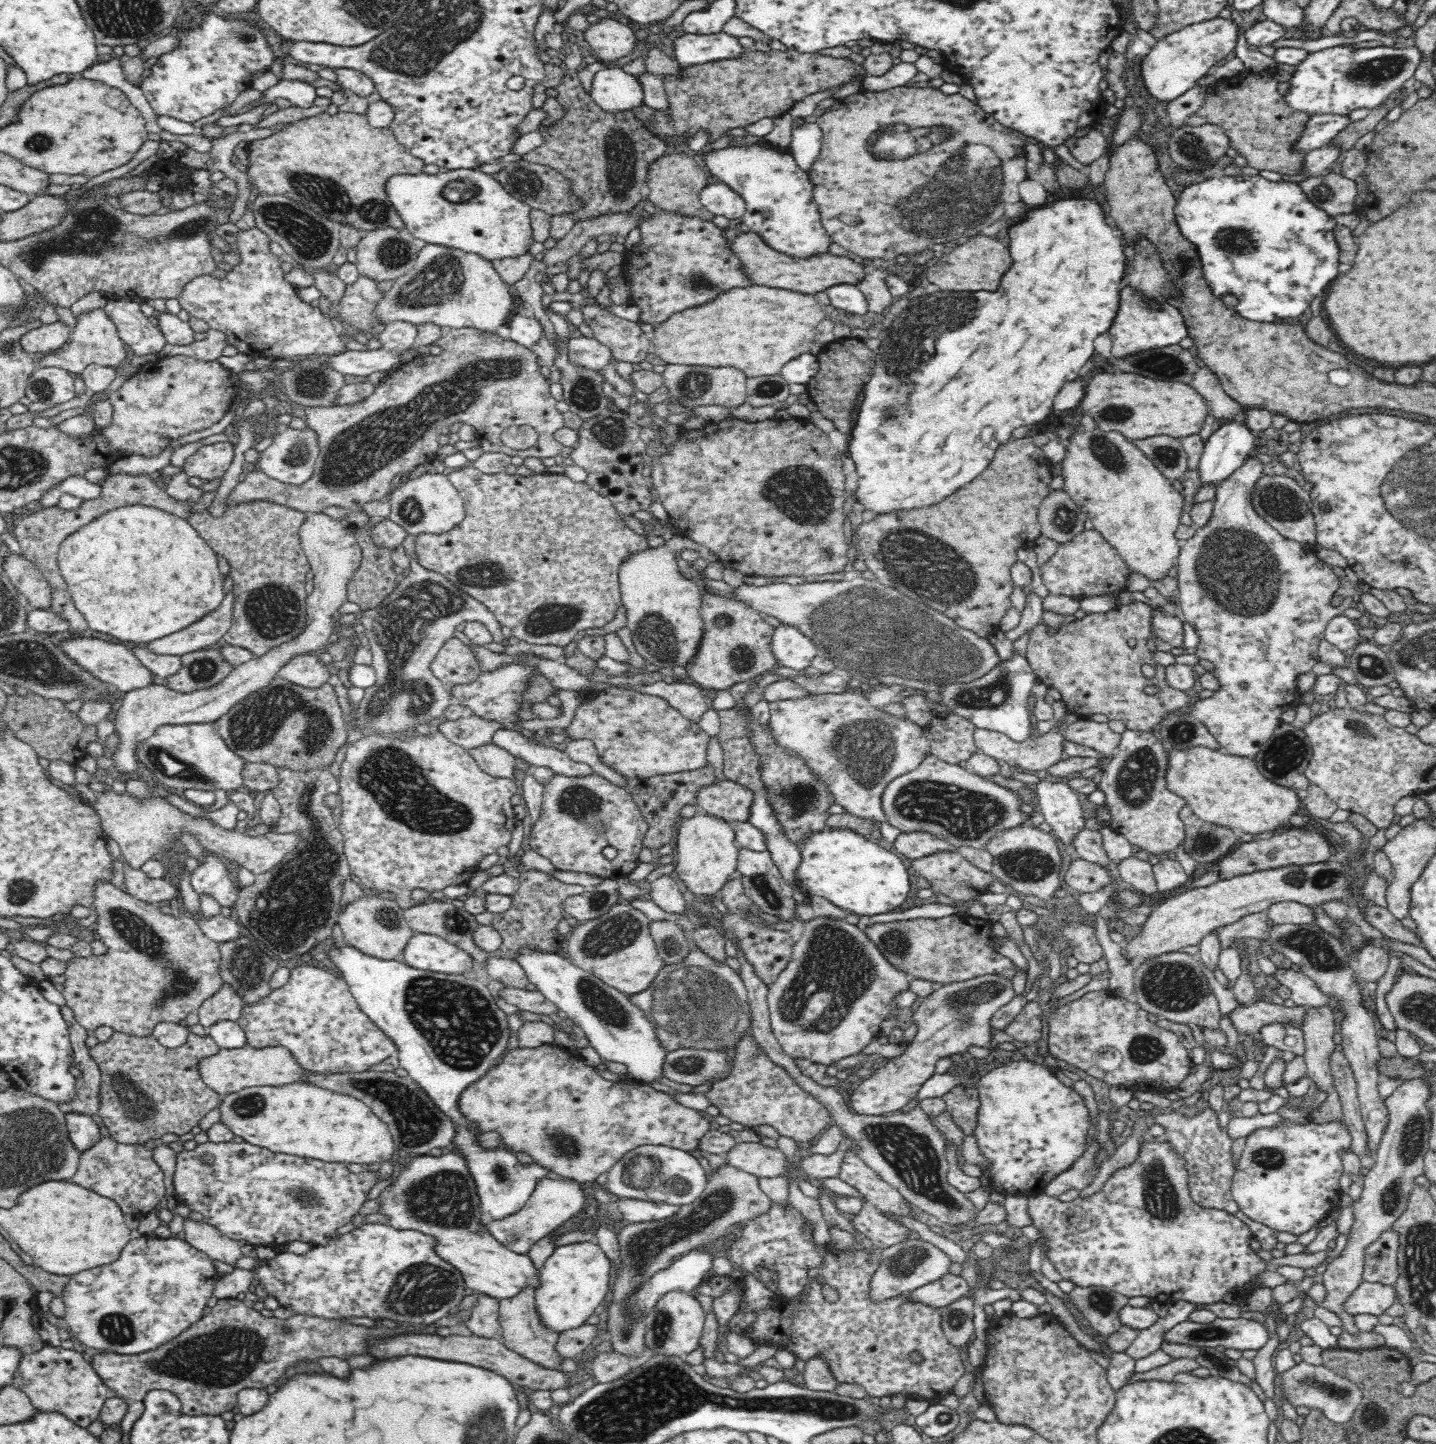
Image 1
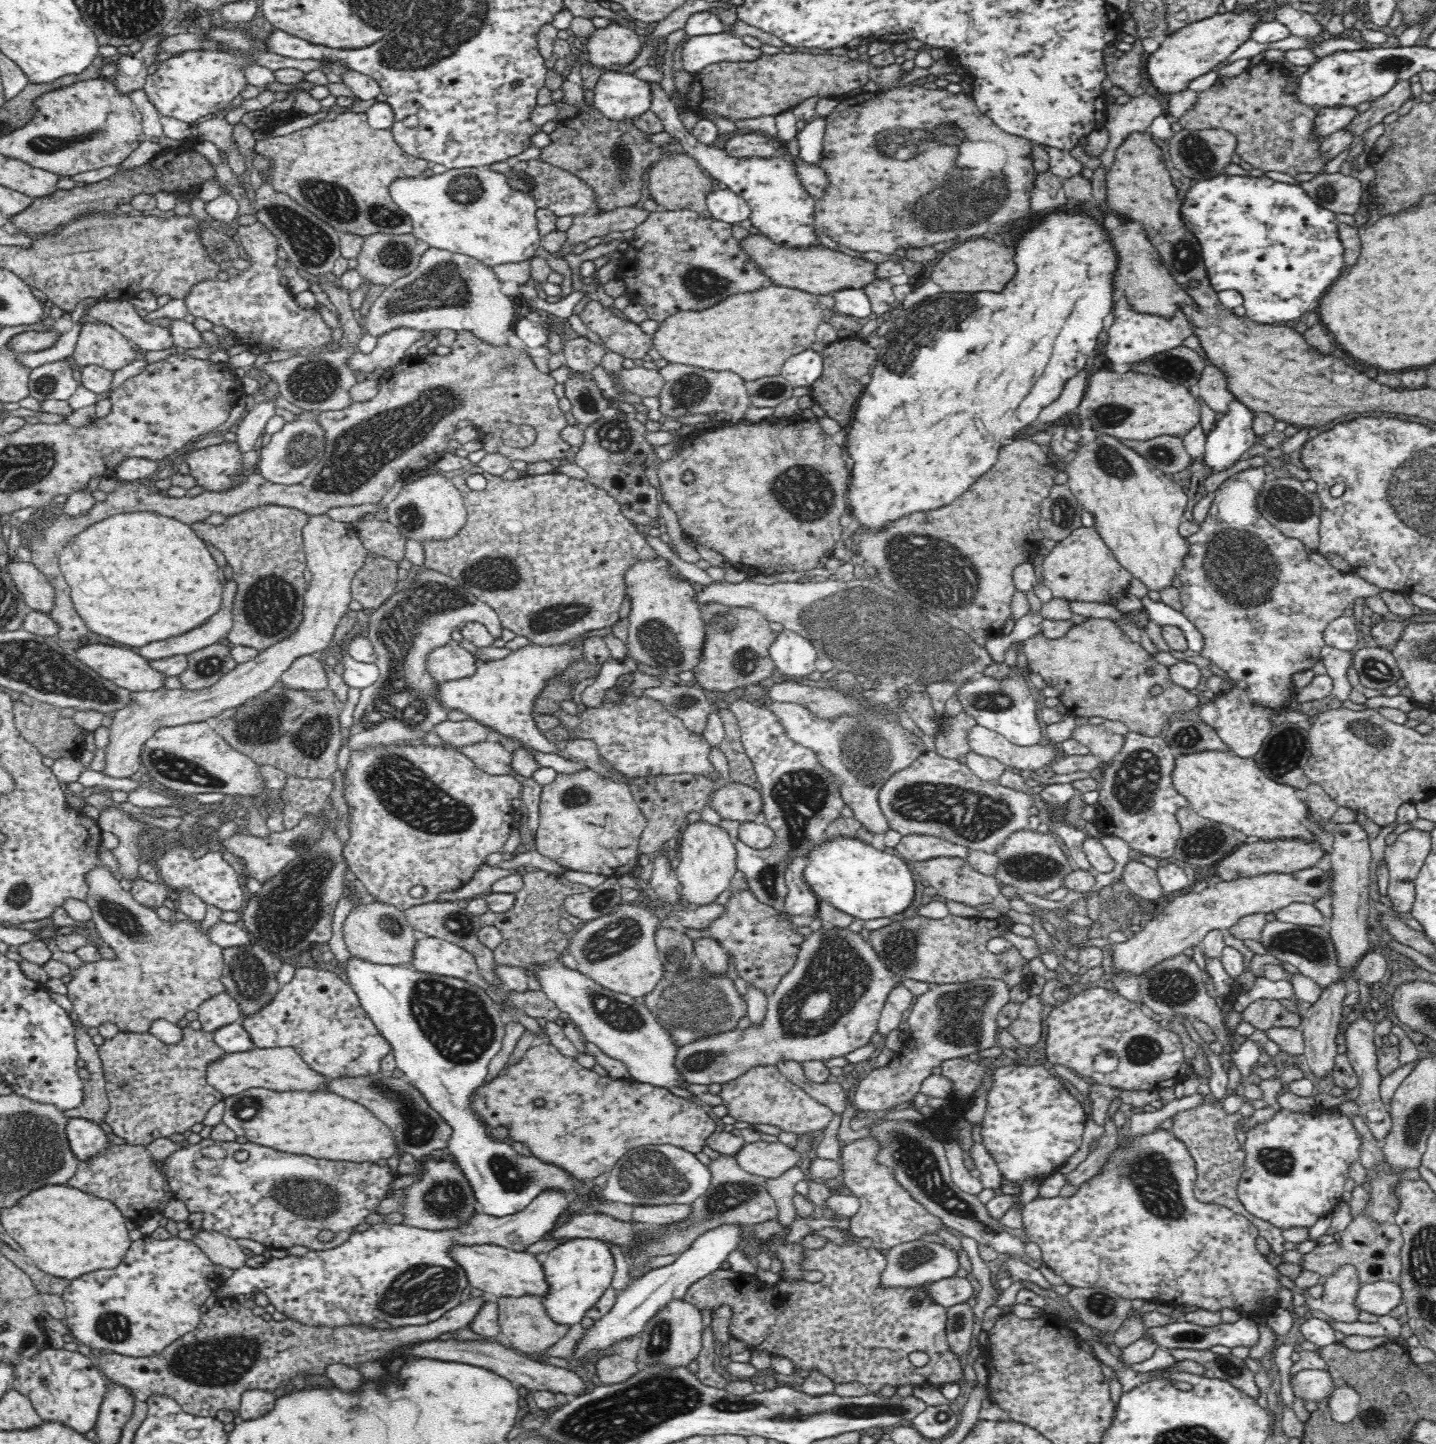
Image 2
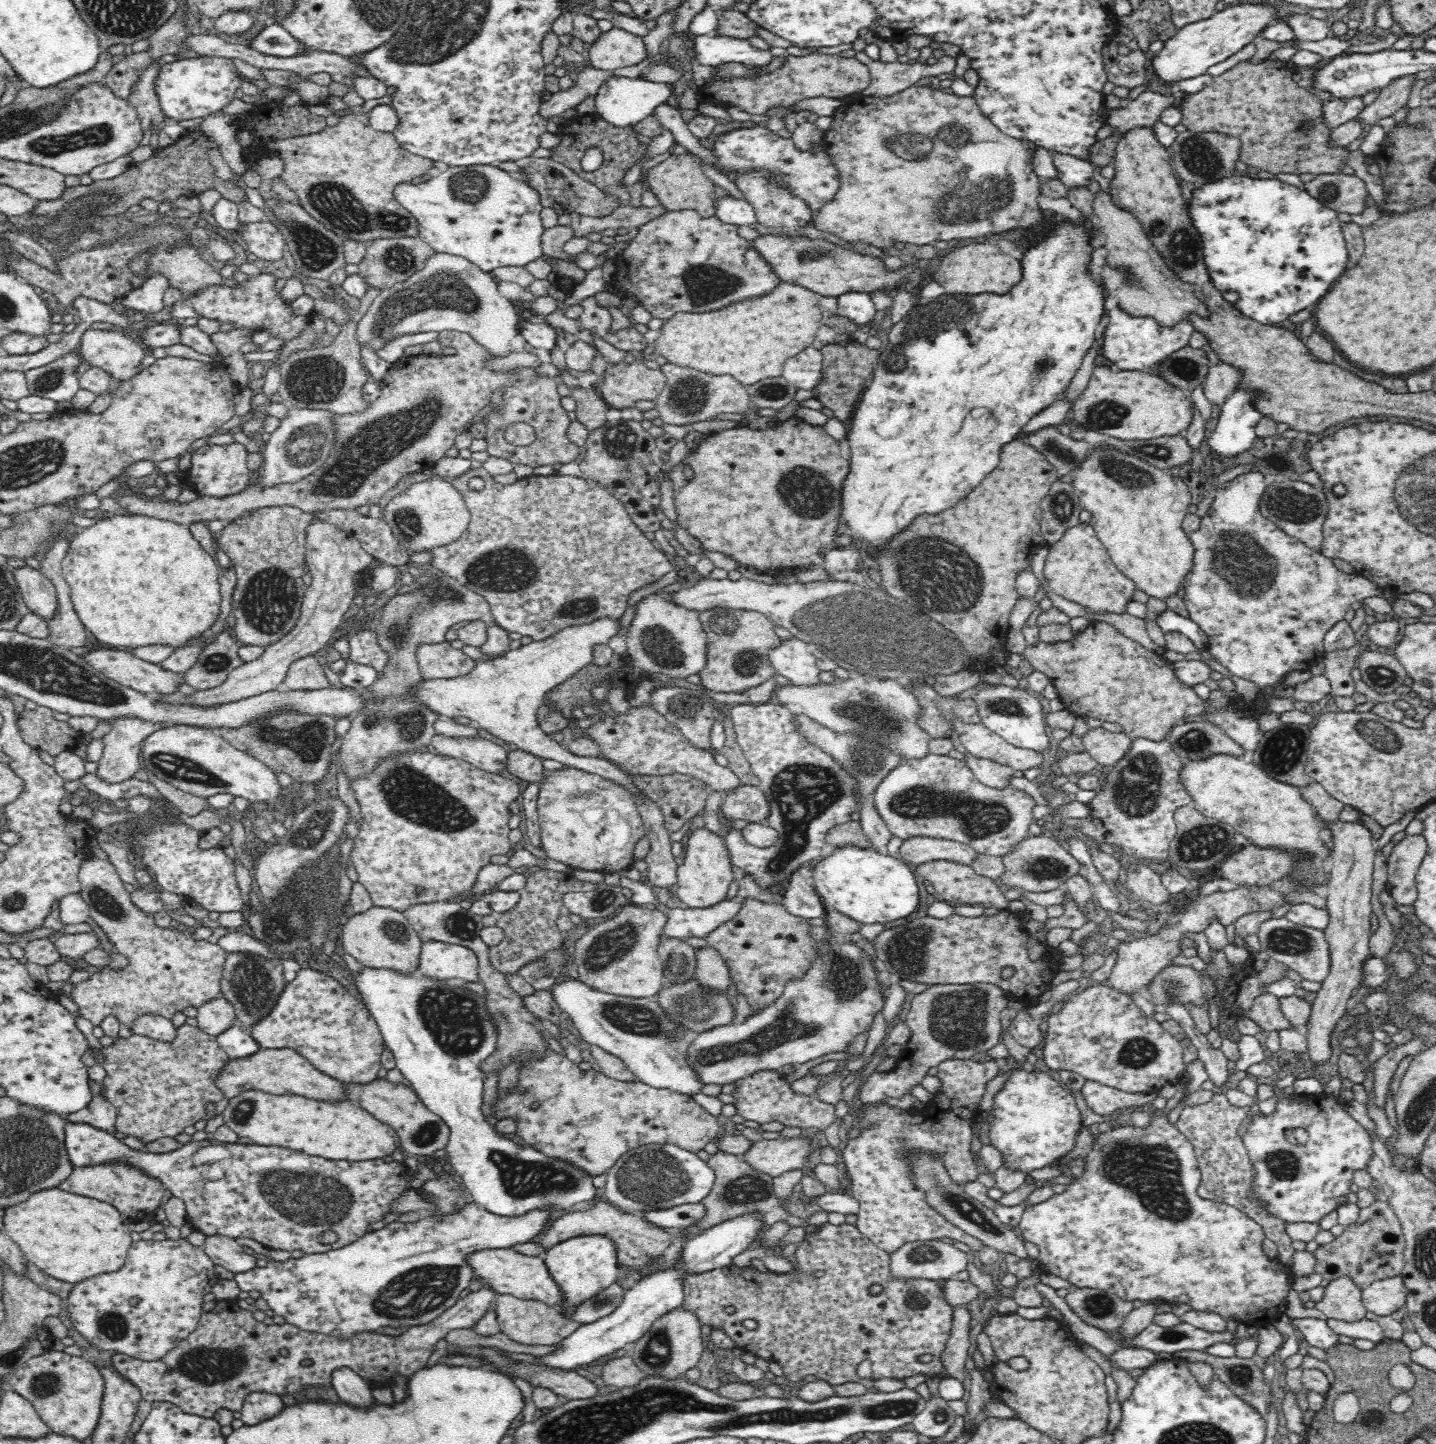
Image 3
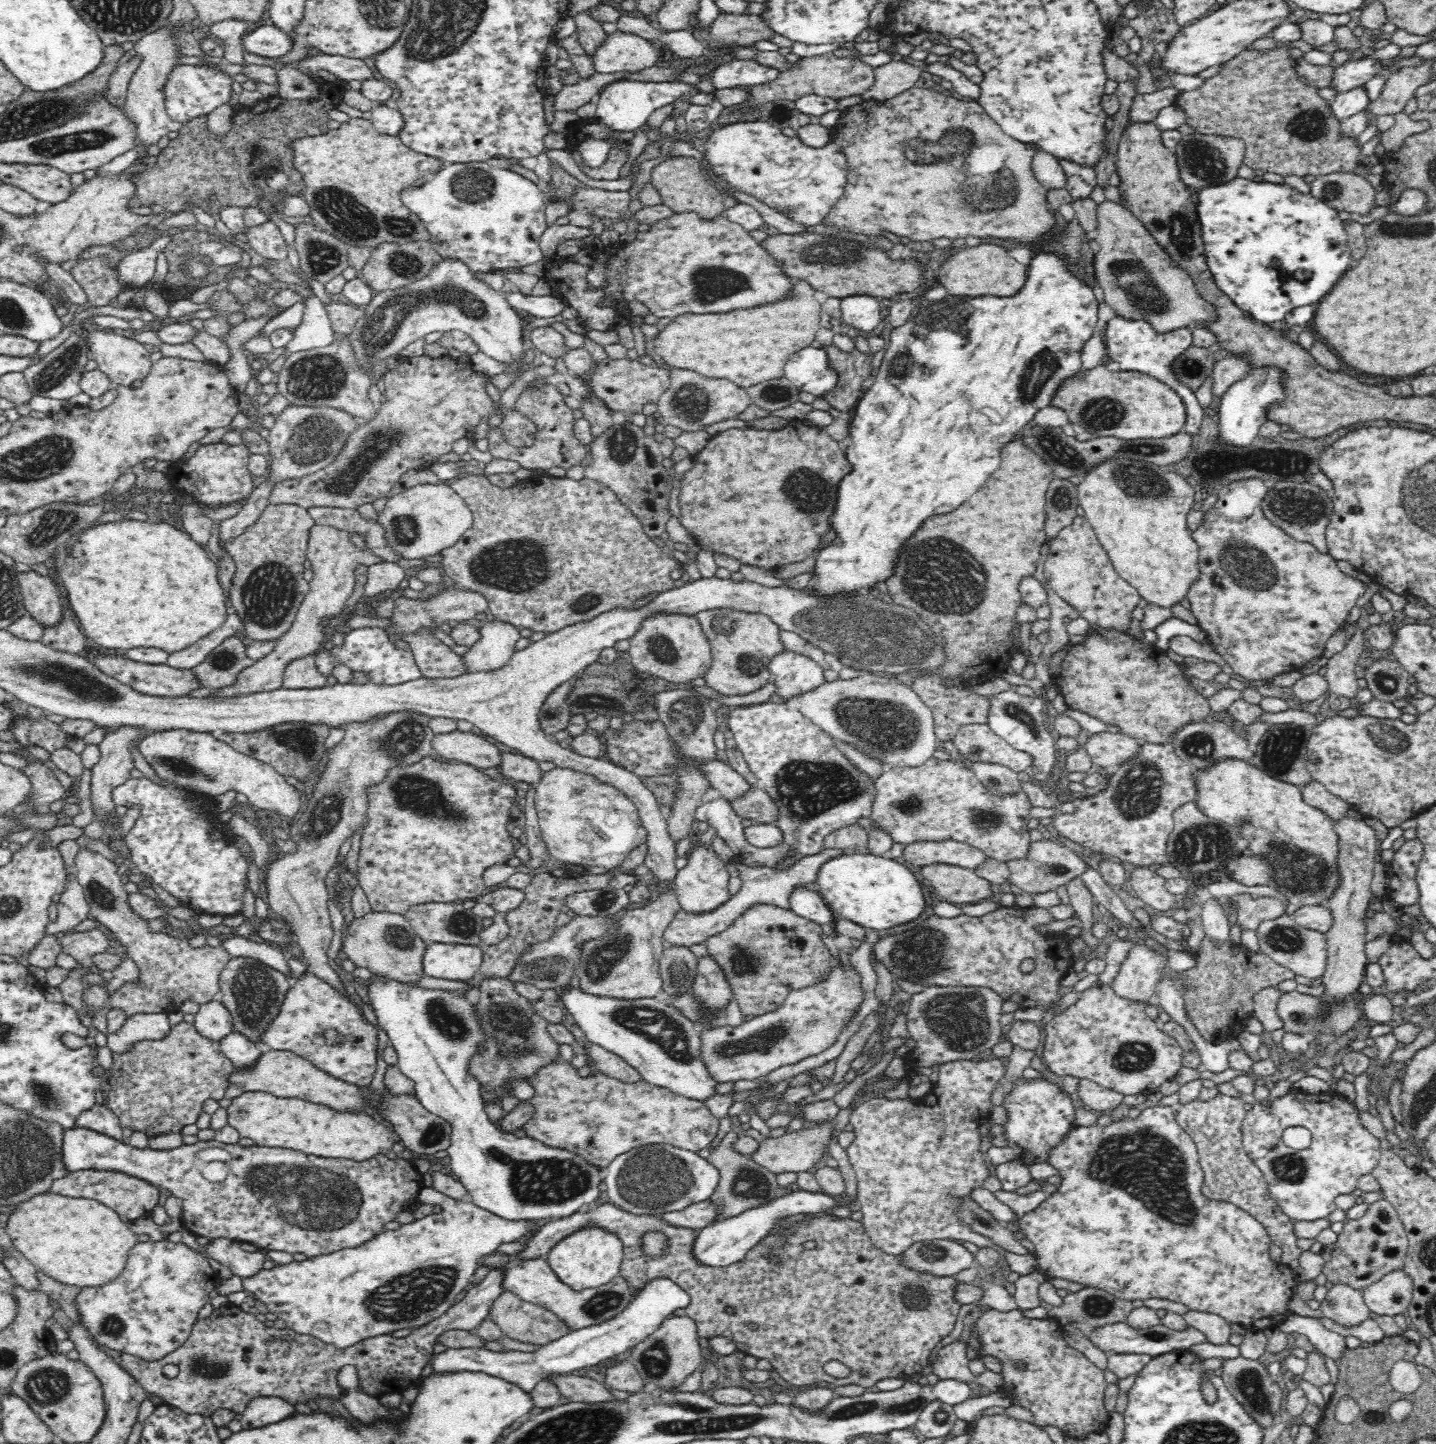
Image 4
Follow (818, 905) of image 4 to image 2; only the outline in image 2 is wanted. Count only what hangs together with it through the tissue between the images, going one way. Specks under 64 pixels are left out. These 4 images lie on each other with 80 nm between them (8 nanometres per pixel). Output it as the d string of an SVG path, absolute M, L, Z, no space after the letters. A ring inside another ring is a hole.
M792 856L786 862L786 868L784 868L784 878L788 887L785 900L786 913L794 916L801 914L813 914L816 916L819 908L818 899L802 878L802 872L804 872L806 864L806 857Z

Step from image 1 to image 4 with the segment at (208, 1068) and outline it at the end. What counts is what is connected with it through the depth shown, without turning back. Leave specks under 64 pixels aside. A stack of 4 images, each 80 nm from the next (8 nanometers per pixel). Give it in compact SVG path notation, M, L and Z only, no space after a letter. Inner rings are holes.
M274 1050L260 1054L260 1058L248 1068L234 1068L228 1076L228 1088L225 1098L233 1099L244 1092L262 1091L284 1098L300 1098L336 1111L352 1113L366 1110L366 1100L358 1085L344 1082L314 1066L309 1060L290 1051Z

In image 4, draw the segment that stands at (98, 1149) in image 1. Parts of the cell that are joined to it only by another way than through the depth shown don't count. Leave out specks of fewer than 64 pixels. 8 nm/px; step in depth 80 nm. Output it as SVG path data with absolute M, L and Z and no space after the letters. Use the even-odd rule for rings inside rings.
M92 1168L69 1173L64 1178L52 1182L52 1187L50 1187L49 1191L72 1198L97 1200L114 1209L120 1215L120 1218L127 1222L142 1216L149 1216L154 1206L159 1204L158 1199L160 1196L160 1188L151 1183L146 1183L146 1181L142 1181L138 1177L132 1177L126 1175L126 1173L92 1170Z

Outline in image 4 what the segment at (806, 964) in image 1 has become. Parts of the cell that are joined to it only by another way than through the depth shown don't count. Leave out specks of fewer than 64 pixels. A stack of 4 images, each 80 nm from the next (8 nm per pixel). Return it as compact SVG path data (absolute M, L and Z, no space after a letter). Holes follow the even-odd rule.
M839 951L836 964L832 964L827 975L820 976L816 984L792 990L776 1010L754 1016L736 1027L725 1023L720 1025L720 1028L700 1030L700 1059L708 1068L712 1079L720 1081L720 1083L754 1080L754 1078L770 1074L781 1066L803 1061L828 1050L851 1019L857 1016L861 1009L861 1002L865 999L865 992L861 985L861 974L849 961L851 954L852 951L849 953Z

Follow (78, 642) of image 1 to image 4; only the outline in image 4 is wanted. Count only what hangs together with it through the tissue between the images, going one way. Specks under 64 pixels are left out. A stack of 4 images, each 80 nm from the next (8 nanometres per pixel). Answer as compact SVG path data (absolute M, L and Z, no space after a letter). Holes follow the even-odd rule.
M98 653L95 655L93 664L107 676L127 684L129 688L136 690L142 695L160 696L160 697L182 697L187 696L188 692L199 688L197 678L191 670L180 670L171 668L166 664L147 664L130 660L123 654Z

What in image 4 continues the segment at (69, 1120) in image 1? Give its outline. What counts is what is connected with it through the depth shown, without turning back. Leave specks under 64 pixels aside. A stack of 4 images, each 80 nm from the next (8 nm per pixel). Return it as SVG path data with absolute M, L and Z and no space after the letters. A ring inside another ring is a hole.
M80 1126L64 1131L61 1156L69 1173L90 1168L126 1173L158 1188L166 1188L172 1195L183 1200L183 1223L195 1236L204 1236L211 1240L245 1241L268 1251L284 1251L291 1255L302 1253L307 1257L331 1254L344 1248L357 1248L368 1243L368 1240L384 1231L386 1222L394 1220L394 1216L402 1210L402 1204L417 1196L423 1187L423 1176L418 1174L410 1160L402 1158L392 1160L384 1153L358 1162L350 1159L308 1156L288 1148L225 1144L213 1139L166 1151L148 1148L138 1150L129 1146L127 1141L120 1142ZM206 1148L222 1148L230 1152L232 1158L228 1161L229 1170L223 1182L208 1182L200 1175L200 1163L196 1160L196 1154L200 1150L206 1151Z

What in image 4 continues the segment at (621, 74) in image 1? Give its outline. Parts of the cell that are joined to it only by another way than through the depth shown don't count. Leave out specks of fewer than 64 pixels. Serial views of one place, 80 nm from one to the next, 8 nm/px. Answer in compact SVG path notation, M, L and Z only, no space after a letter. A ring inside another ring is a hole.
M628 78L614 80L600 90L595 118L614 131L638 130L650 118L652 112L674 102L684 92L692 92L695 95L698 91L696 87L692 88L691 84L684 82L640 82Z

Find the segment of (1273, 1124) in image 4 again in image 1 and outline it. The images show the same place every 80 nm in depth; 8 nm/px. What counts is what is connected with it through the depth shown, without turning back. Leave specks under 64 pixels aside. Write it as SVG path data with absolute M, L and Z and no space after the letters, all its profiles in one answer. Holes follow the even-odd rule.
M1288 1121L1284 1127L1259 1128L1245 1139L1246 1147L1236 1162L1231 1194L1249 1219L1298 1237L1338 1205L1340 1176L1345 1172L1340 1154L1343 1149L1350 1149L1352 1143L1346 1124L1298 1126Z

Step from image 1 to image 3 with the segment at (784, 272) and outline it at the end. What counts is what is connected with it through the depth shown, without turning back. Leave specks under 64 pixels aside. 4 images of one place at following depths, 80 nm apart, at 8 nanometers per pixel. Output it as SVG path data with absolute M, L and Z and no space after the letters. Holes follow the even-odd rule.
M760 234L752 240L752 247L770 265L781 283L796 284L822 296L836 297L848 292L870 293L877 289L892 291L896 282L910 272L908 266L895 272L884 271L883 260L876 256L860 255L836 244L836 240L830 242L804 236L779 237L776 234Z

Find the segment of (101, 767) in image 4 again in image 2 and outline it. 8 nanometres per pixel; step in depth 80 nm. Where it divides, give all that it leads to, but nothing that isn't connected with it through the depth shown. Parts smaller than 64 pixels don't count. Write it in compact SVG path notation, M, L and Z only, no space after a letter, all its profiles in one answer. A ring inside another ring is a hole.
M327 514L309 515L306 526L302 528L302 538L307 570L312 572L312 579L309 589L304 595L303 619L300 628L296 629L296 632L292 636L288 636L286 640L282 640L282 642L278 642L278 644L270 646L264 652L259 653L253 660L237 664L231 672L222 676L216 684L209 688L202 688L201 690L167 690L163 687L154 691L131 692L129 706L116 711L112 718L113 722L109 726L110 735L109 743L105 747L106 769L103 771L104 775L114 779L137 777L142 772L140 752L142 752L143 744L149 738L152 738L159 728L204 722L208 718L216 718L226 712L235 710L275 686L274 684L281 680L283 673L288 671L288 668L298 658L312 655L315 652L324 652L329 647L340 618L348 612L348 604L351 601L350 588L352 580L356 576L356 572L364 566L368 547L365 545L366 541L360 539L353 523L334 521Z

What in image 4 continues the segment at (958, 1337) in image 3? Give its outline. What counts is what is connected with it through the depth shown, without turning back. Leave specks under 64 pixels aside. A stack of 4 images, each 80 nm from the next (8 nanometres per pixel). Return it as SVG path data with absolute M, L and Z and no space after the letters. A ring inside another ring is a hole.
M960 1339L945 1345L936 1356L932 1364L933 1373L940 1379L954 1379L960 1382L970 1383L974 1380L974 1373L968 1368L968 1356L966 1355L967 1342Z

